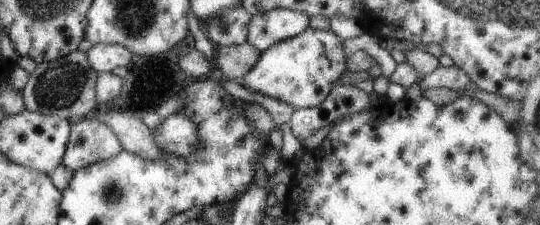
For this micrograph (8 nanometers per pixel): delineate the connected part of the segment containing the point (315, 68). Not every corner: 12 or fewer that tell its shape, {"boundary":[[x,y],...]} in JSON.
{"boundary":[[308,27],[270,45],[238,82],[295,109],[347,69],[344,39]]}

